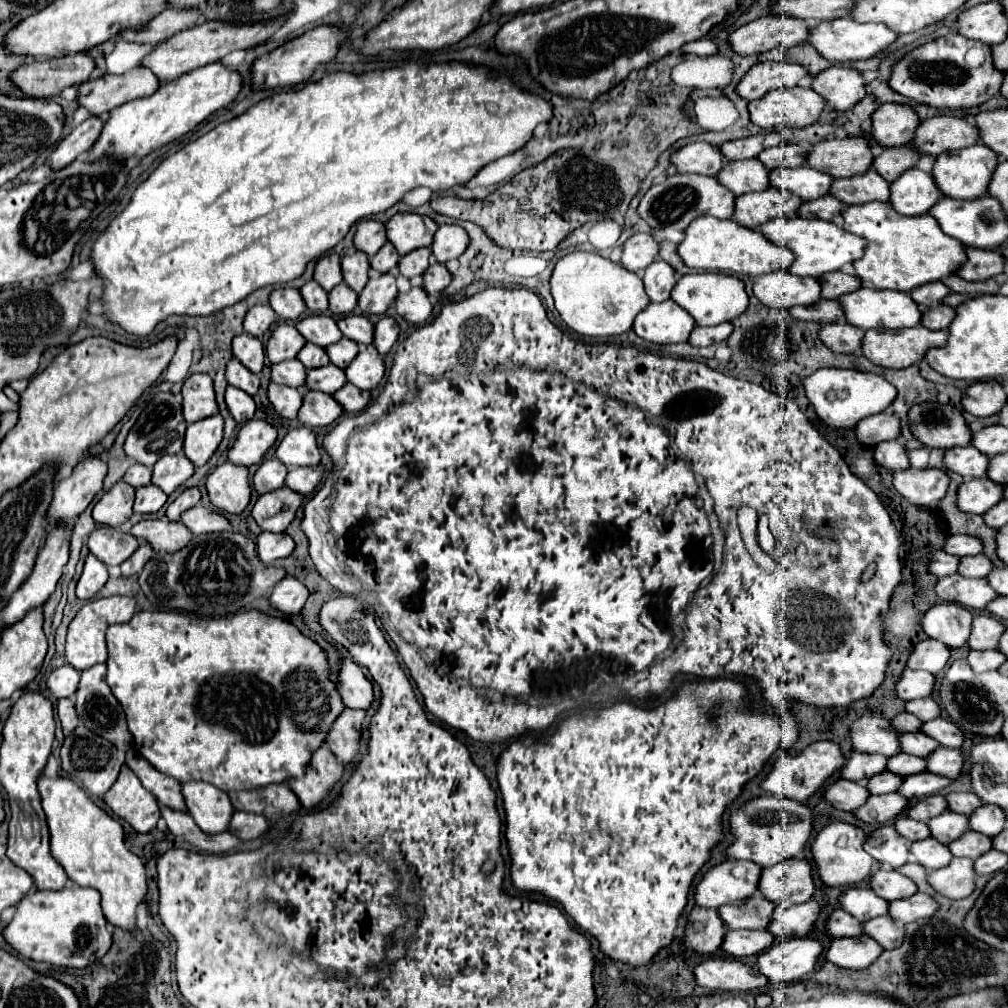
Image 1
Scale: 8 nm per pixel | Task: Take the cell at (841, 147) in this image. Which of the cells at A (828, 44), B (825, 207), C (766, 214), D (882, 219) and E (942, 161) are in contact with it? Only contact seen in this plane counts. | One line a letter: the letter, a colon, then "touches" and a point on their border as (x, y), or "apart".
A: apart
B: apart
C: apart
D: apart
E: apart

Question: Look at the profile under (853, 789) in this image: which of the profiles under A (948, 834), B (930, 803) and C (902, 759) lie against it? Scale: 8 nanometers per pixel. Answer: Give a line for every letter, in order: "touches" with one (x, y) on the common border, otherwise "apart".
A: apart
B: apart
C: apart

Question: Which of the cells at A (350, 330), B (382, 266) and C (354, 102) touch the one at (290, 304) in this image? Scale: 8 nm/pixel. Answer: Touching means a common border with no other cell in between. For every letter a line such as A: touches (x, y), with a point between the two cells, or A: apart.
A: apart
B: apart
C: touches (282, 284)

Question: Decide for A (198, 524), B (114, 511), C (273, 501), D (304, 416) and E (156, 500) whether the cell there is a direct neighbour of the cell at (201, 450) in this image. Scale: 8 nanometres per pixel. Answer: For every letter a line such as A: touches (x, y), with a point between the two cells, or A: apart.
A: apart
B: apart
C: apart
D: apart
E: apart

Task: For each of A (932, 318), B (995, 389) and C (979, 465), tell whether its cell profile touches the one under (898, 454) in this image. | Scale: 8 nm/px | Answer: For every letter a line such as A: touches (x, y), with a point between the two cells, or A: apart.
A: apart
B: apart
C: apart

